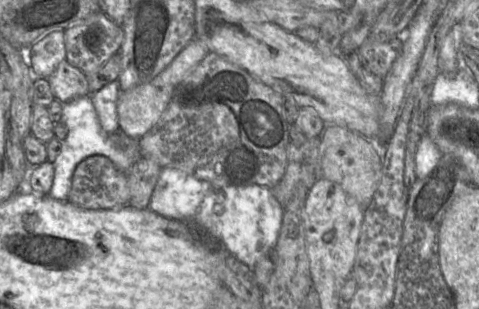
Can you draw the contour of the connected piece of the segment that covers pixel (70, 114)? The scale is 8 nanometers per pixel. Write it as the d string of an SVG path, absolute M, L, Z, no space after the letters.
M91 95L80 96L62 103L63 122L68 128L68 135L62 141L62 150L52 163L54 178L49 195L59 201L67 201L76 166L89 156L103 155L108 157L122 172L129 172L131 167L142 157L139 145L133 139L124 137L124 144L117 146L111 134L106 133L100 125Z

